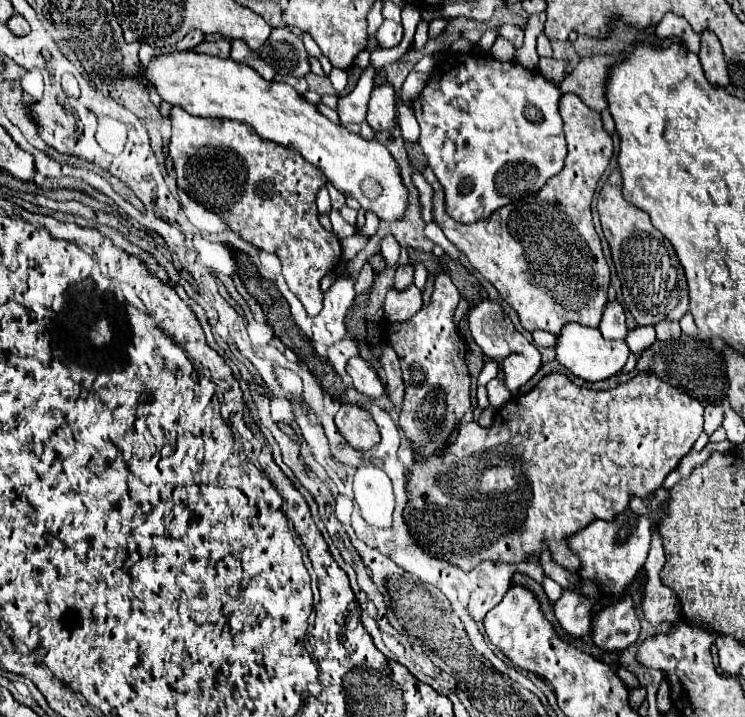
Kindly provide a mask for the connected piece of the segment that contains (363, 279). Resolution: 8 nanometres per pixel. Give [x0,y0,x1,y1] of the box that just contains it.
[356,262,374,294]

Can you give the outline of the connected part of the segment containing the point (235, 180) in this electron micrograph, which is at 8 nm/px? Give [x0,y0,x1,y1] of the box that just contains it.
[168,106,340,318]

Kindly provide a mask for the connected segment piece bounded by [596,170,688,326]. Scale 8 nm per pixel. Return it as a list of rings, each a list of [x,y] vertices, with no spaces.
[[[614,170],[598,196],[598,214],[602,222],[602,232],[610,244],[612,260],[622,282],[622,294],[626,308],[640,326],[654,326],[666,318],[680,320],[688,312],[688,286],[684,268],[672,244],[650,224],[644,210],[632,206],[622,196],[622,178]]]

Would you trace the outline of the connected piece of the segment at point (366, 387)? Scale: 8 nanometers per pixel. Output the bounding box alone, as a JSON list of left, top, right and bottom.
[346,356,384,400]

